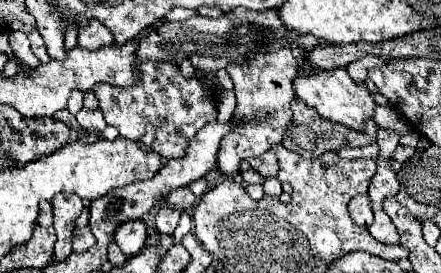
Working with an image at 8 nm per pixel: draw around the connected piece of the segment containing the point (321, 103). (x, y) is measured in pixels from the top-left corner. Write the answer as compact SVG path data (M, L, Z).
M299 61L299 75L293 81L293 89L295 89L297 97L301 101L305 101L307 105L315 107L321 117L331 119L331 121L339 121L339 123L355 129L355 131L363 131L365 123L369 119L373 119L373 111L377 107L371 91L365 87L365 83L355 83L345 69L319 71L315 75L315 73L307 71L305 61Z

